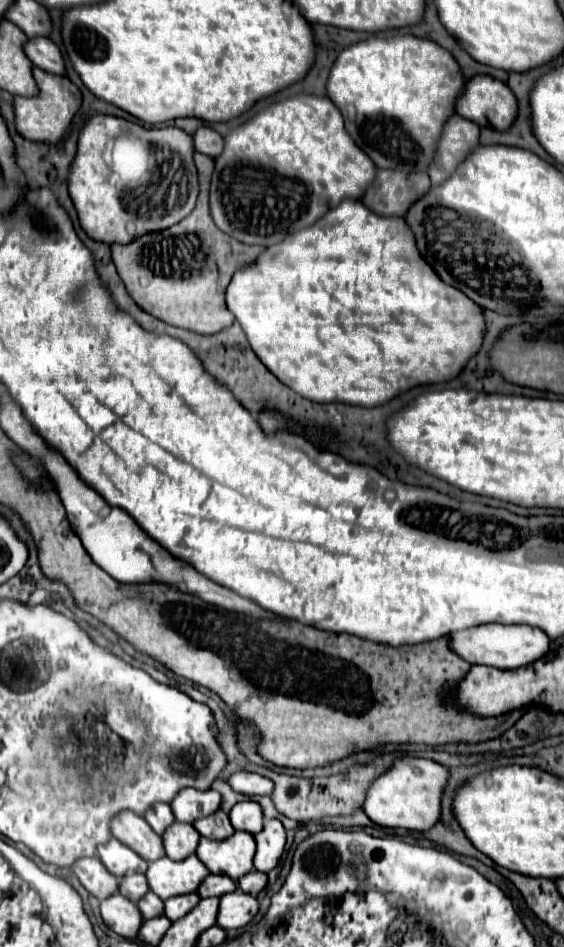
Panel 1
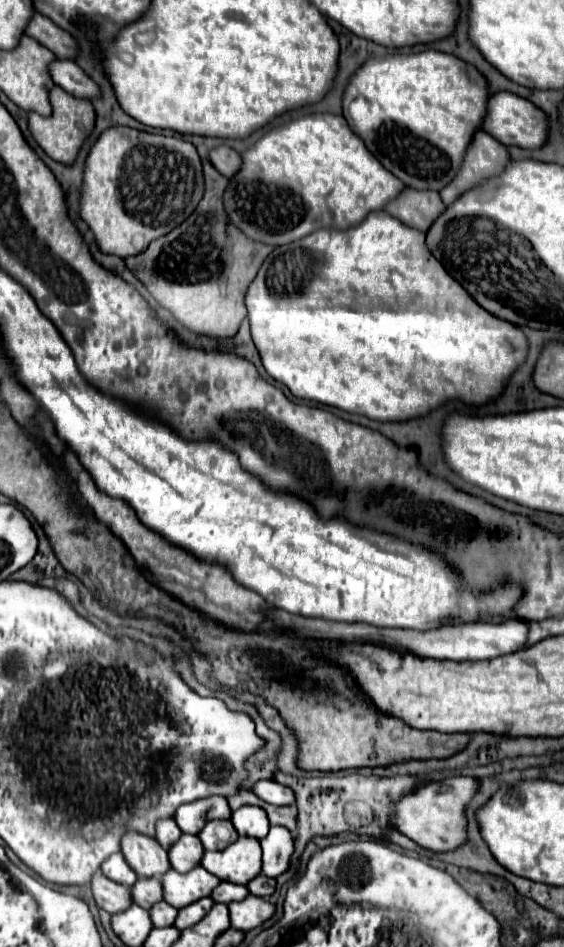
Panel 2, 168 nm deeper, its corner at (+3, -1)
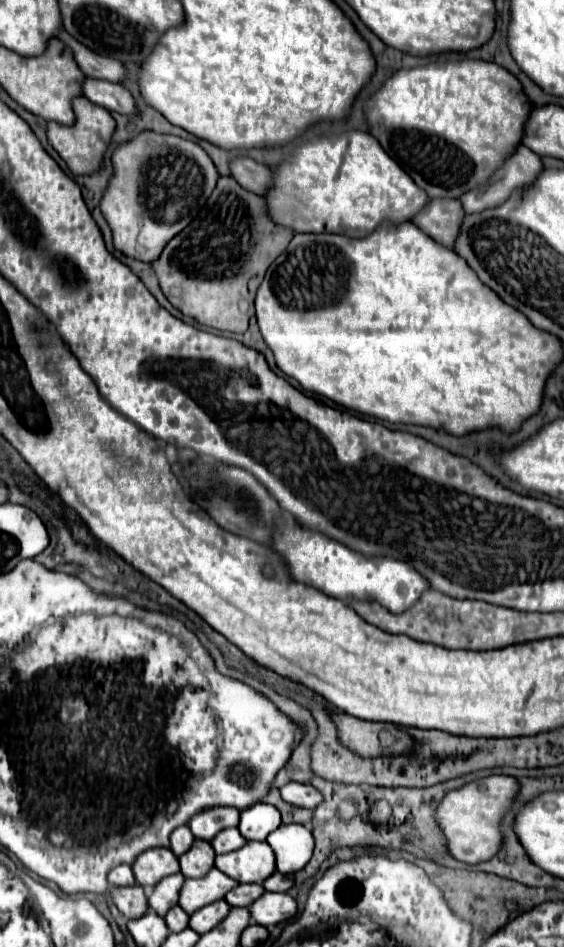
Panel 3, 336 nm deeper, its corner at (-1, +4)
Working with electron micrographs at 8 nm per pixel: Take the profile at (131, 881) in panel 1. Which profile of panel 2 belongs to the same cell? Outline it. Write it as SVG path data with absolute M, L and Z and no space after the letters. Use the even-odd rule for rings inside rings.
M140 877L132 887L132 901L140 907L152 907L152 903L162 901L162 891L160 891L160 881L158 877Z

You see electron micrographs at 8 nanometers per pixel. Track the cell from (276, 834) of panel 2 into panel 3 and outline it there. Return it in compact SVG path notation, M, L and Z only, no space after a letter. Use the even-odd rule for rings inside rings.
M282 824L268 836L268 844L276 854L276 868L282 874L304 868L314 850L312 832L302 824Z

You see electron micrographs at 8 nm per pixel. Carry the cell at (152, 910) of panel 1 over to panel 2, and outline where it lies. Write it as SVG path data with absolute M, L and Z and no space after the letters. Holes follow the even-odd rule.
M158 901L150 907L150 919L154 923L154 927L168 927L168 925L174 925L174 919L176 919L176 907L168 905L166 901Z

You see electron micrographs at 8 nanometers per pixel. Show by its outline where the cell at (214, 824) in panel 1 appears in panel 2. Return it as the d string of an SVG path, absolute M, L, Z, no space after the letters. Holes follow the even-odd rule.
M214 819L204 825L204 829L198 833L204 849L224 849L232 841L238 839L238 833L234 825L228 819Z

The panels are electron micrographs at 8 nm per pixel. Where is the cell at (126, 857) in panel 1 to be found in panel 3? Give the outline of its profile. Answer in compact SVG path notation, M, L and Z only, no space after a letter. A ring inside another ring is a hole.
M120 864L108 874L108 882L110 882L110 886L132 886L132 884L136 884L136 878L128 864Z

